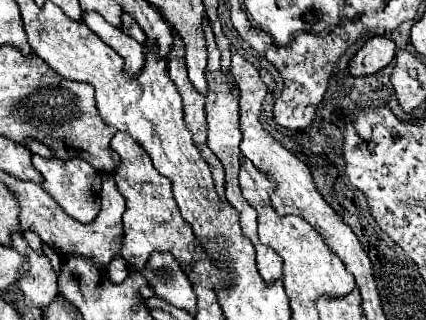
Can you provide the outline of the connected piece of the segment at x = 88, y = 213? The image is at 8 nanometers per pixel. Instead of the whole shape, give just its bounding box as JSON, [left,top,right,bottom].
[33,156,101,223]

